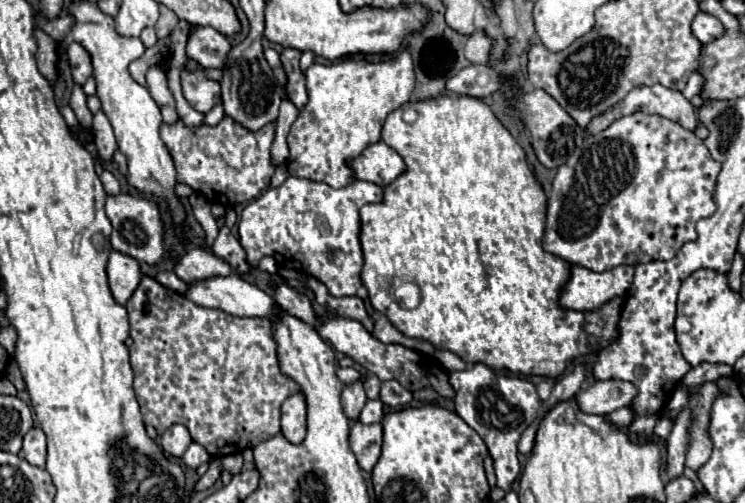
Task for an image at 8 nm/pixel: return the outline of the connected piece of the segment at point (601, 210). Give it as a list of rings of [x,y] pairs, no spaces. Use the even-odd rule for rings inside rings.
[[[634,112],[630,116],[618,118],[612,126],[606,130],[584,138],[584,144],[558,168],[556,178],[552,182],[552,198],[548,202],[548,212],[546,212],[546,230],[544,230],[544,250],[566,260],[568,264],[578,264],[594,272],[602,270],[612,270],[616,266],[636,266],[640,262],[652,262],[652,260],[670,260],[676,256],[676,252],[686,244],[698,238],[696,224],[702,218],[710,218],[716,212],[716,202],[714,202],[714,190],[716,190],[716,178],[720,174],[720,162],[716,162],[706,144],[690,130],[682,128],[678,122],[672,122],[668,118],[656,116],[656,114],[646,114],[646,112]]]

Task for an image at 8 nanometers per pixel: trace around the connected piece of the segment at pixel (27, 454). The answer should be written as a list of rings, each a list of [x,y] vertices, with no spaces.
[[[34,426],[24,436],[24,458],[34,466],[46,466],[46,434],[40,426]]]

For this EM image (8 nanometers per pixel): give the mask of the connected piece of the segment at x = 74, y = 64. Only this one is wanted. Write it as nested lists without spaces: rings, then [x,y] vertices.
[[[70,44],[68,48],[68,60],[70,60],[70,68],[72,68],[72,78],[76,84],[84,84],[86,78],[92,74],[92,62],[88,52],[80,46],[80,44]]]

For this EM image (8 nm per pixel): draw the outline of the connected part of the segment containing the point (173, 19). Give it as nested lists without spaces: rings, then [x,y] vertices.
[[[160,6],[160,18],[158,18],[158,24],[156,24],[158,38],[170,36],[170,32],[176,24],[178,24],[178,16],[172,10],[168,10],[166,6]]]

